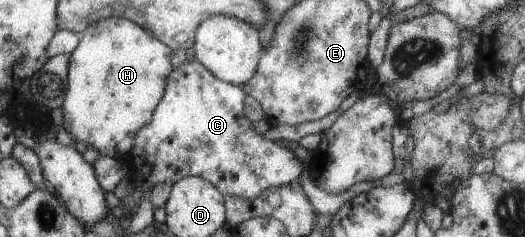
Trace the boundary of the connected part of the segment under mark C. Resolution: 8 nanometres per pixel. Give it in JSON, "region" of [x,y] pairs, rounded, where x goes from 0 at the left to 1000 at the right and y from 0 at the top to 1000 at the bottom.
{"region":[[[362,232],[339,283],[326,287],[288,506],[261,549],[240,662],[238,747],[250,768],[253,806],[227,844],[234,916],[251,911],[274,814],[299,776],[330,776],[350,747],[387,751],[421,823],[455,827],[463,844],[564,764],[575,734],[575,684],[554,633],[486,561],[463,481],[467,409],[455,363],[415,338],[379,262],[366,257]]]}

